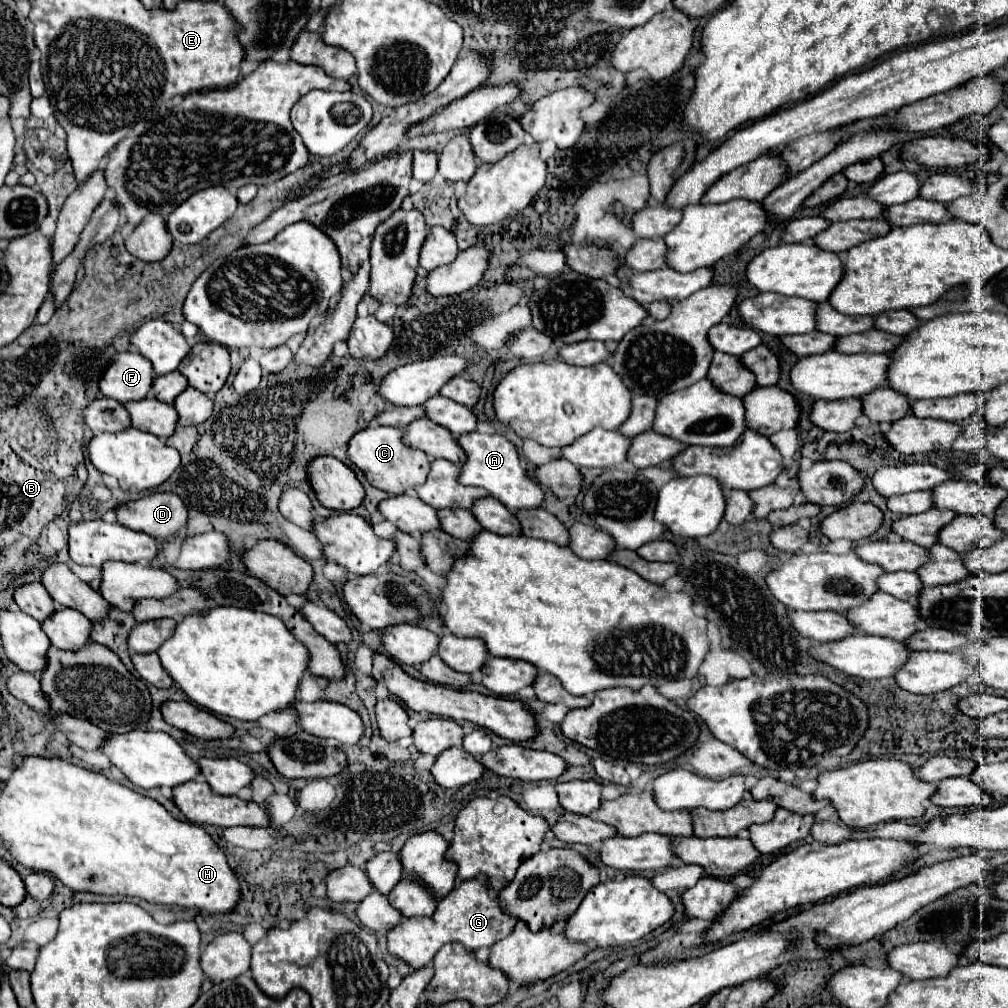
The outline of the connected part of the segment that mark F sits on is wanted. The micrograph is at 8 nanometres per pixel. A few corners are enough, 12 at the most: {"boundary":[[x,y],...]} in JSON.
{"boundary":[[136,351],[118,353],[100,391],[120,403],[150,395],[154,369]]}

